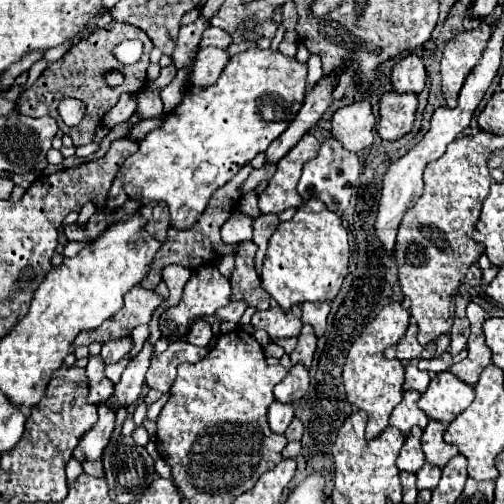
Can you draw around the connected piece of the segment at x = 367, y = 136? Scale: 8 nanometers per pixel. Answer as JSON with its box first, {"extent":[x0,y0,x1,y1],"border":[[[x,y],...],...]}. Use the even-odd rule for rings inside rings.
{"extent":[332,101,376,151],"border":[[[356,101],[334,111],[332,119],[332,137],[338,139],[348,151],[362,151],[374,141],[376,119],[372,115],[368,101]]]}

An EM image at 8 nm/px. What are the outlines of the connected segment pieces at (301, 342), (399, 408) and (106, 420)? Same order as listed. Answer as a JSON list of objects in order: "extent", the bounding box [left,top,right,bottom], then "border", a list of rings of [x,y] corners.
[{"extent":[290,325,316,369],"border":[[[304,325],[300,335],[298,335],[298,345],[296,349],[290,353],[290,359],[292,363],[302,363],[306,365],[306,369],[310,367],[312,363],[312,355],[316,351],[316,335],[314,335],[314,329],[310,325]]]},{"extent":[390,391,430,435],"border":[[[404,391],[404,399],[392,411],[390,425],[398,427],[404,435],[408,435],[414,425],[424,429],[430,421],[428,415],[422,409],[418,409],[418,399],[420,399],[418,391]]]},{"extent":[74,405,116,463],"border":[[[98,405],[98,421],[96,421],[96,425],[82,437],[82,441],[74,449],[74,457],[80,463],[82,461],[98,461],[98,459],[102,459],[102,451],[108,445],[110,433],[114,429],[114,419],[116,419],[116,415],[108,407]]]}]

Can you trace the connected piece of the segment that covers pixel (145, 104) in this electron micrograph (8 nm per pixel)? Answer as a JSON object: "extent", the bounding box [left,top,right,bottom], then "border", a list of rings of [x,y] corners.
{"extent":[136,91,162,119],"border":[[[140,91],[136,95],[138,99],[138,109],[136,113],[140,115],[140,119],[156,119],[162,115],[162,101],[158,93],[150,93],[150,91]]]}

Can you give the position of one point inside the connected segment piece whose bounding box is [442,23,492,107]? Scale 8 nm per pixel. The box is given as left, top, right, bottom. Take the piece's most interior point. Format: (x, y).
(462, 53)

